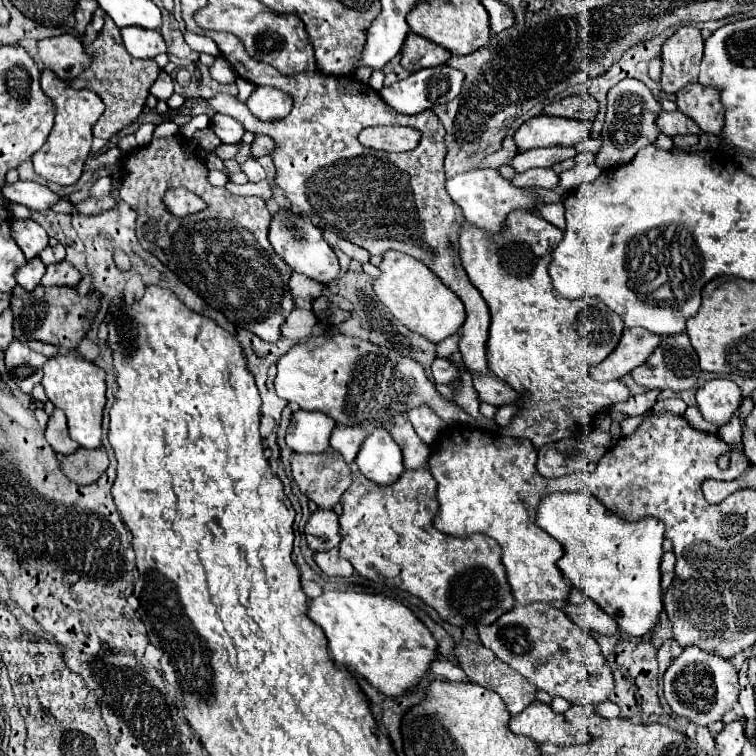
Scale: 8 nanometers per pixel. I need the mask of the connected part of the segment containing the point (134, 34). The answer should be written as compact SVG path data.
M127 26L127 28L121 28L121 36L127 52L135 58L155 58L157 54L167 52L165 40L159 34L159 30Z

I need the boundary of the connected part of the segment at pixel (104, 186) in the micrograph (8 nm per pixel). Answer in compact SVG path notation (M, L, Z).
M107 176L107 178L101 178L101 180L95 182L95 186L91 188L91 196L93 196L93 198L101 198L101 196L107 196L111 190L113 190L111 178Z

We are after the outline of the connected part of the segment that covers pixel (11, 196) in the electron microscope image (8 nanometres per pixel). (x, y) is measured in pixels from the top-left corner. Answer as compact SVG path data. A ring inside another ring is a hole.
M17 180L17 182L13 182L13 184L5 182L3 188L1 188L1 194L3 194L7 200L25 204L27 208L37 210L37 212L49 210L51 204L55 204L57 200L61 200L61 198L59 198L55 192L51 192L47 186L37 184L37 182L23 182L23 180Z

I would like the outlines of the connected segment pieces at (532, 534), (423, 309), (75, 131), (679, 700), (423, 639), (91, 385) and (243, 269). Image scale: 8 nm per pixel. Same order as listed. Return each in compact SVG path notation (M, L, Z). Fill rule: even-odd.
M447 426L441 438L433 444L429 458L429 472L437 480L439 514L435 518L435 528L451 536L471 536L487 534L499 542L503 548L503 566L507 568L507 578L517 602L565 602L569 596L569 584L557 568L557 560L563 556L561 544L537 526L537 506L543 496L553 492L579 492L585 490L585 474L569 474L561 478L543 478L535 470L537 450L529 440L519 440L511 436L501 436L497 432L469 428L469 426Z
M385 252L383 262L379 264L381 276L375 278L373 288L379 300L389 308L389 312L403 322L409 330L421 334L433 344L455 334L465 322L463 302L451 292L423 262L403 254L403 252Z
M47 68L41 74L41 88L55 102L57 114L55 114L55 126L47 142L33 154L33 166L41 178L61 184L61 186L71 186L79 180L83 172L85 160L91 152L91 140L93 140L91 128L95 126L99 116L105 112L105 104L95 92L75 90L71 88L71 82L57 78L55 72Z
M699 646L683 648L683 652L667 668L663 684L665 684L665 700L671 706L671 710L697 726L719 722L723 714L735 706L739 696L737 670L731 664L731 660L715 652L705 652Z
M323 592L309 602L307 614L323 628L335 664L361 674L385 696L395 698L411 692L437 656L437 640L427 626L407 606L383 594Z
M77 350L59 352L57 356L49 358L43 366L43 388L47 398L65 412L69 434L79 446L83 448L99 448L101 446L101 416L105 398L105 370L97 364L85 360Z
M165 138L165 140L153 140L145 148L137 148L129 152L125 164L125 176L121 184L121 200L127 202L137 212L137 238L139 244L157 256L167 268L171 268L175 274L179 274L179 280L183 280L187 286L193 286L191 290L201 296L209 306L219 310L229 322L235 326L247 328L259 338L267 342L275 342L281 336L281 324L293 310L293 296L289 292L289 274L287 264L275 256L275 250L271 248L267 240L267 220L271 220L271 212L267 210L267 204L263 198L255 196L235 196L227 192L223 186L211 186L207 182L207 166L197 158L197 154L187 154L179 140ZM183 186L197 196L201 196L207 202L207 210L175 218L169 212L165 212L165 206L161 202L163 192L169 188Z

